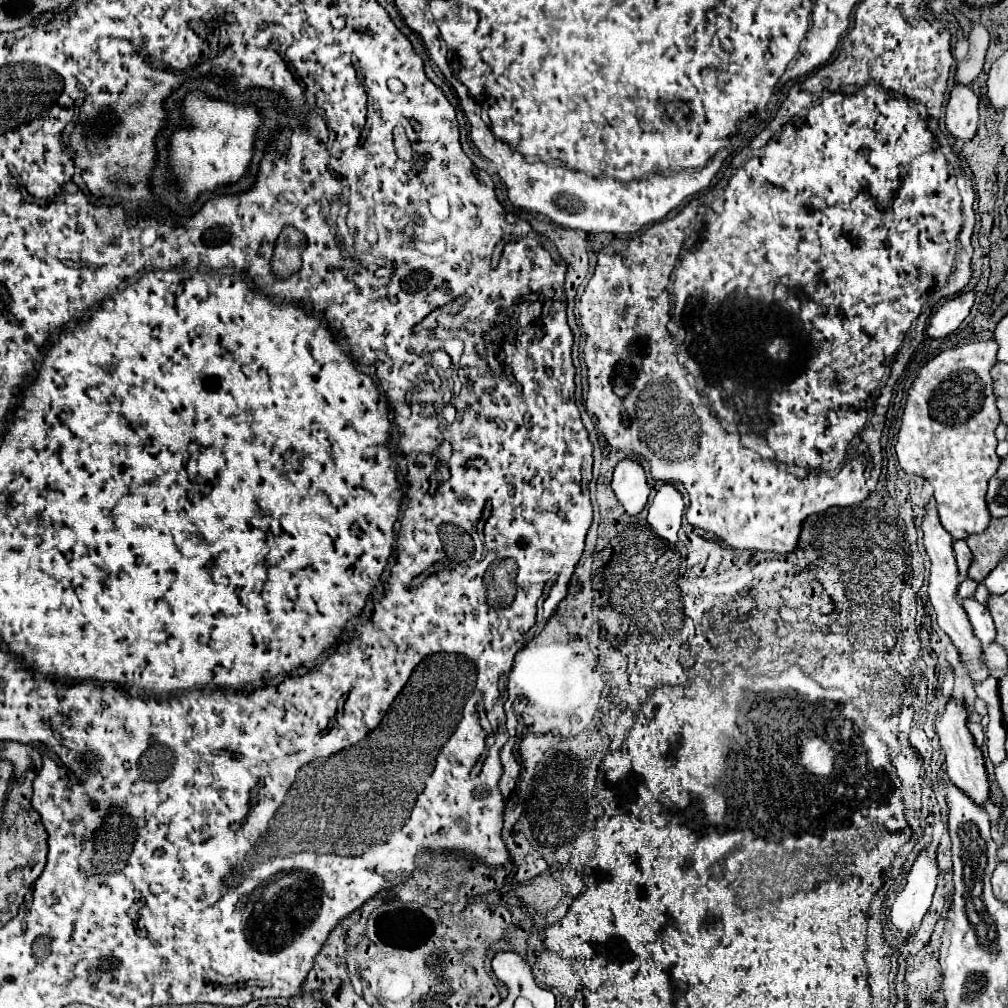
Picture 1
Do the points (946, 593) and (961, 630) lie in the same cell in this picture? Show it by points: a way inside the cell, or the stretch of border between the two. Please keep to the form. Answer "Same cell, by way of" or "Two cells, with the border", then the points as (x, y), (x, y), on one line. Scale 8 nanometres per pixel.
Same cell, by way of (953, 612)

